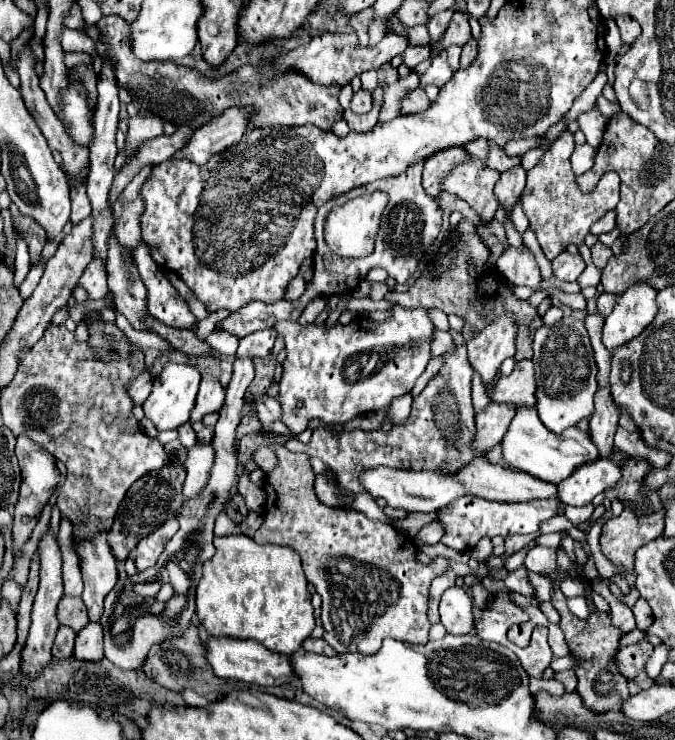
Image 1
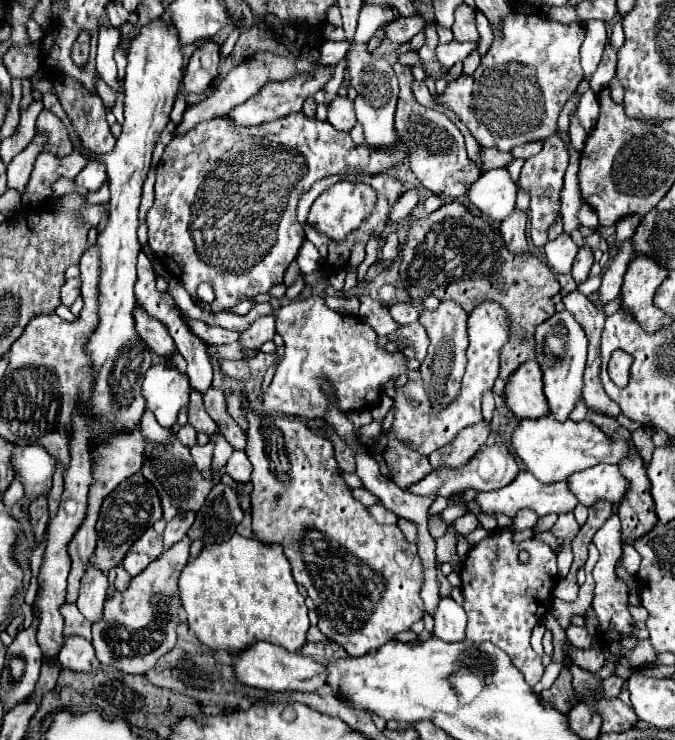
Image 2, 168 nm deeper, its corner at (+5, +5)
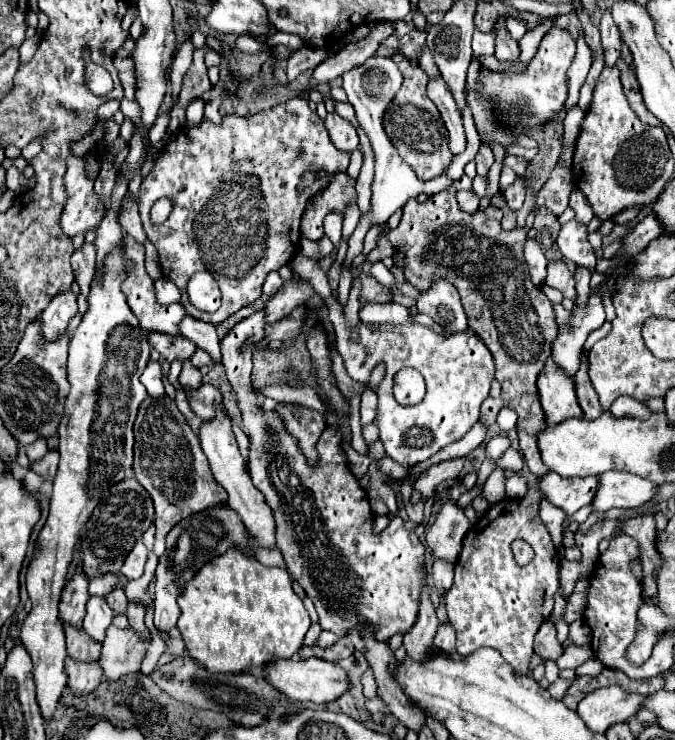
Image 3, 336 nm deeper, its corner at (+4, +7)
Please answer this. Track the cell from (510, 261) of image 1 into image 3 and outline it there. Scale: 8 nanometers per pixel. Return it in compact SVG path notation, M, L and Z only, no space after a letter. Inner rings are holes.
M517 178L507 190L505 190L505 200L507 200L507 206L511 210L519 210L523 206L523 200L525 200L525 180L523 178Z

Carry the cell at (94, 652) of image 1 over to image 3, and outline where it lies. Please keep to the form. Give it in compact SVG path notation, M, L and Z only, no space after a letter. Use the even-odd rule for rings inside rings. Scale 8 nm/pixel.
M71 658L65 660L65 672L67 672L67 686L71 688L71 692L75 692L77 696L87 696L89 692L93 692L101 680L103 680L103 672L99 668L99 664L85 664L85 662L75 662Z

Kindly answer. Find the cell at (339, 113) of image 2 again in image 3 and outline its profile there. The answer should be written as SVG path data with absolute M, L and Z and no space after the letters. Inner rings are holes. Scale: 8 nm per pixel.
M337 112L327 114L327 118L325 118L325 128L327 128L327 132L329 132L331 142L333 142L335 148L339 148L341 152L353 152L353 150L359 146L359 138L357 138L355 128L353 128L347 120L343 120Z

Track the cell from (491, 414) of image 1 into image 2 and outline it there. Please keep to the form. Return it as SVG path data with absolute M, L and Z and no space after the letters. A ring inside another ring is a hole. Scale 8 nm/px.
M488 420L476 422L474 426L466 426L466 430L458 432L458 438L454 438L454 442L450 442L450 444L434 450L434 454L430 454L432 468L440 468L440 466L460 468L460 466L464 466L484 446L488 434L490 434Z

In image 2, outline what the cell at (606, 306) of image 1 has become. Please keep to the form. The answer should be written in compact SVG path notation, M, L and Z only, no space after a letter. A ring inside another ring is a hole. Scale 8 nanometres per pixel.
M626 216L616 224L616 250L620 250L624 240L632 238L634 228L640 224L640 220L642 220L640 216Z

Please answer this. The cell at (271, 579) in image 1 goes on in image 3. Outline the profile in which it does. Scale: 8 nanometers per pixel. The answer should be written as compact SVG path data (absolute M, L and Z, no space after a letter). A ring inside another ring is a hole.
M237 548L205 564L191 582L185 584L179 596L181 618L177 628L185 642L189 656L207 668L209 672L239 674L253 666L267 666L277 658L291 658L303 646L303 636L307 634L311 620L301 602L301 598L291 588L291 576L283 568L267 568L257 560L251 560Z

